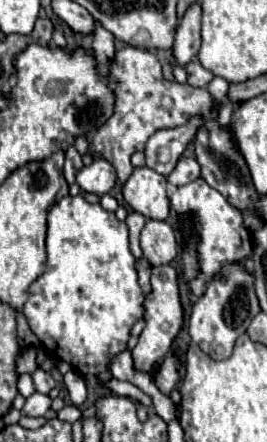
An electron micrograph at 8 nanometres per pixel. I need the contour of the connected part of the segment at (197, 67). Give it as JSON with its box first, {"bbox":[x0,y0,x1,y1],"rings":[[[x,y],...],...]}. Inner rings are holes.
{"bbox":[185,59,213,87],"rings":[[[191,59],[185,65],[185,71],[187,71],[187,83],[191,87],[207,87],[207,83],[213,79],[213,73],[207,71],[197,59]]]}

